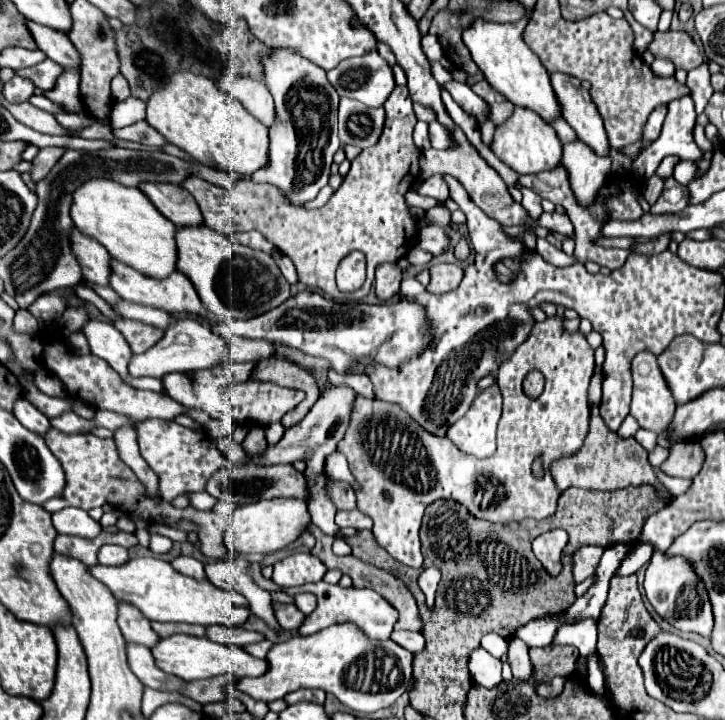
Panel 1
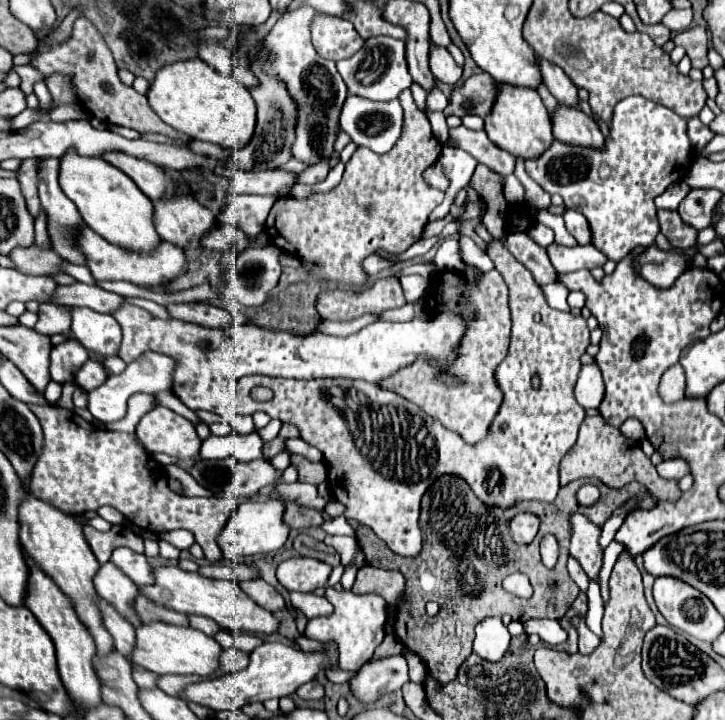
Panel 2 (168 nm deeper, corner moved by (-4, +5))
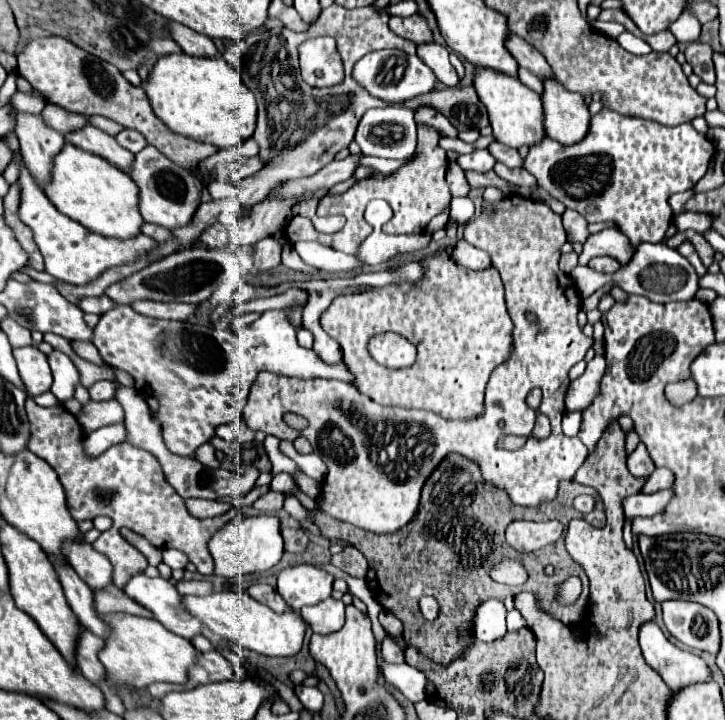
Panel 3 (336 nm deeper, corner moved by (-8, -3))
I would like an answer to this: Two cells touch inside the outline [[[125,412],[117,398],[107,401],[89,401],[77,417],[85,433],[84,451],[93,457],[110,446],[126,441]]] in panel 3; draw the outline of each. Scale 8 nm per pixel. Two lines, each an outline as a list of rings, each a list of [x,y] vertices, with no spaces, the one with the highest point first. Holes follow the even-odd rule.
[[[117,398],[107,401],[89,401],[84,404],[77,417],[86,435],[97,428],[124,423],[125,412]]]
[[[124,423],[97,428],[97,430],[93,430],[93,432],[85,435],[85,454],[91,457],[93,457],[93,455],[99,455],[104,450],[108,450],[110,446],[119,444],[119,442],[125,442],[126,435],[127,431]]]

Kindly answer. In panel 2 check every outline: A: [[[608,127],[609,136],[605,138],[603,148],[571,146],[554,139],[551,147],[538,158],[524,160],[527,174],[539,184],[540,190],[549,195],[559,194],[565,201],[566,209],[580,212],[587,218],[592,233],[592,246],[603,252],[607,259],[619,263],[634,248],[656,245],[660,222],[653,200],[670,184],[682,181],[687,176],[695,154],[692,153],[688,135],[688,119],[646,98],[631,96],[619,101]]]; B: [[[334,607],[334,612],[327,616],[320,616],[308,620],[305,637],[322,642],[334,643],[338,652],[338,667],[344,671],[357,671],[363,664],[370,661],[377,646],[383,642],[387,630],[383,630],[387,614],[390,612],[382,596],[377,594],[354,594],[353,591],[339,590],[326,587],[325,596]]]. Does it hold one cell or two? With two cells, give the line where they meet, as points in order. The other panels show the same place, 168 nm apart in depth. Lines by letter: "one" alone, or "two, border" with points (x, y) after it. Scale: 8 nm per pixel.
A: one
B: one

